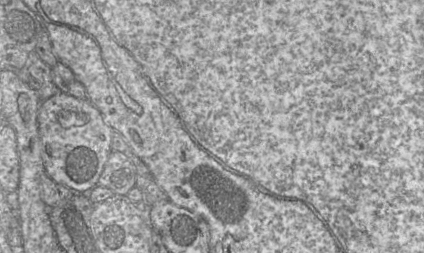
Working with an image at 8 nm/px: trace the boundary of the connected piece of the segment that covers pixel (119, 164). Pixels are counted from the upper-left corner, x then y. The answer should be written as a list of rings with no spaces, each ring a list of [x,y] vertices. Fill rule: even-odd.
[[[111,151],[98,185],[112,190],[118,196],[125,196],[136,186],[136,168],[122,153]]]

